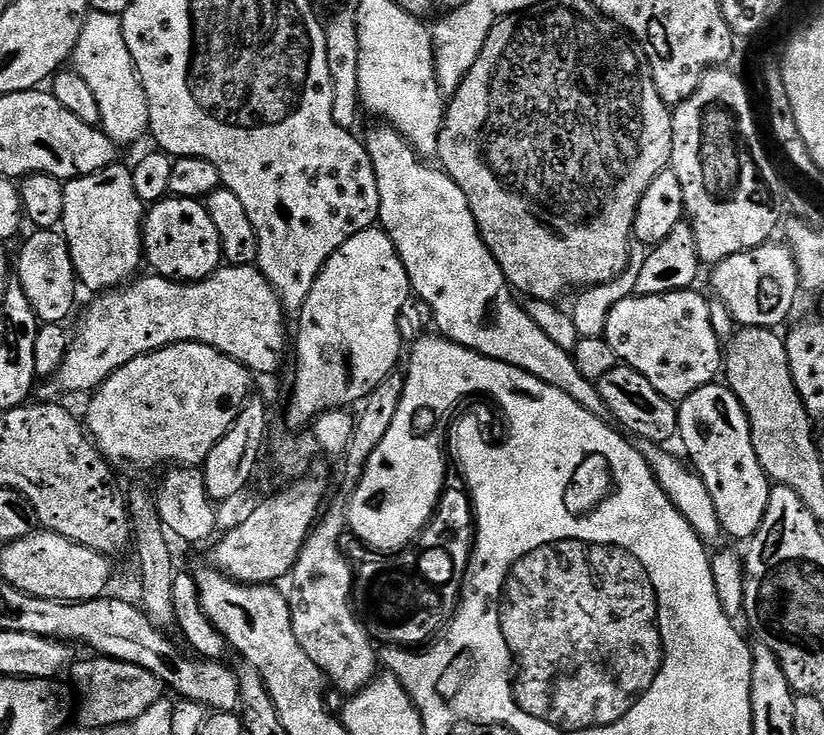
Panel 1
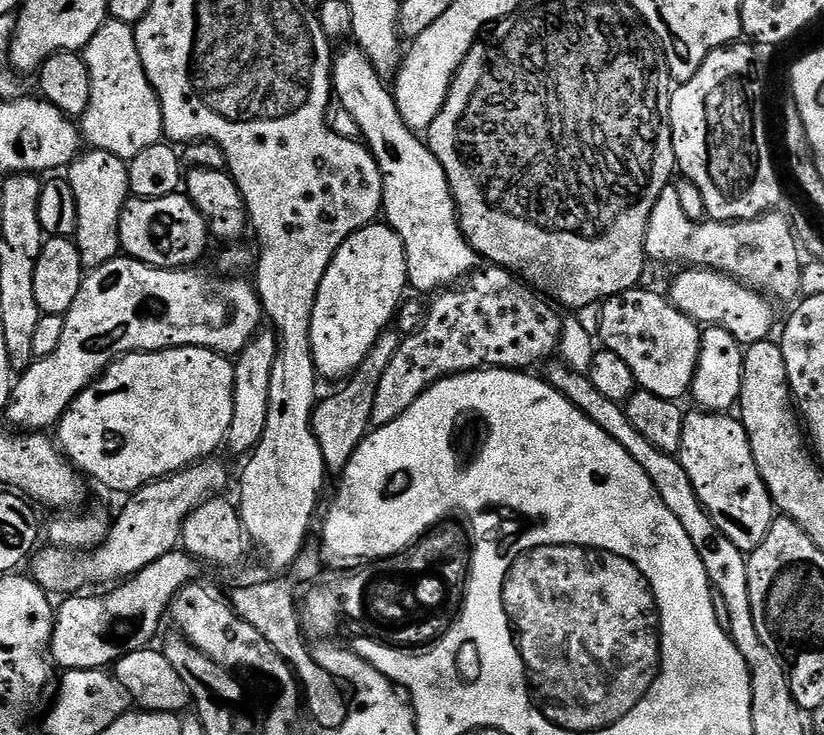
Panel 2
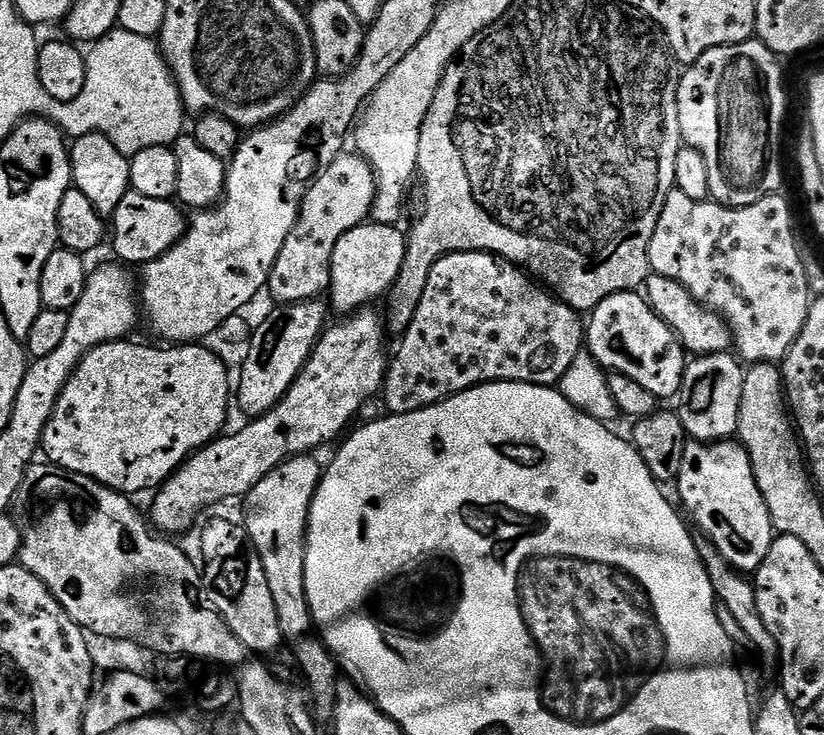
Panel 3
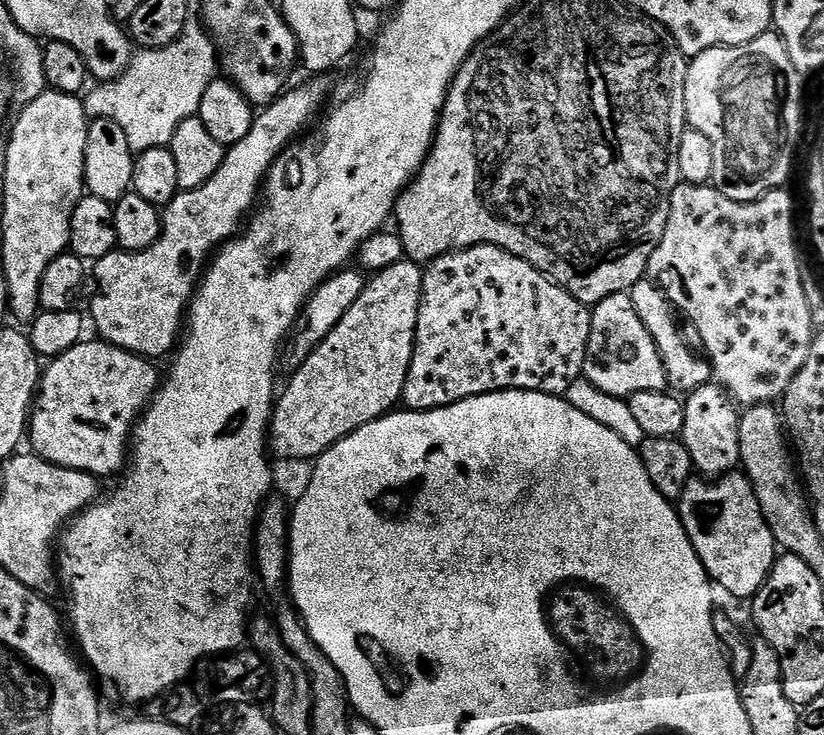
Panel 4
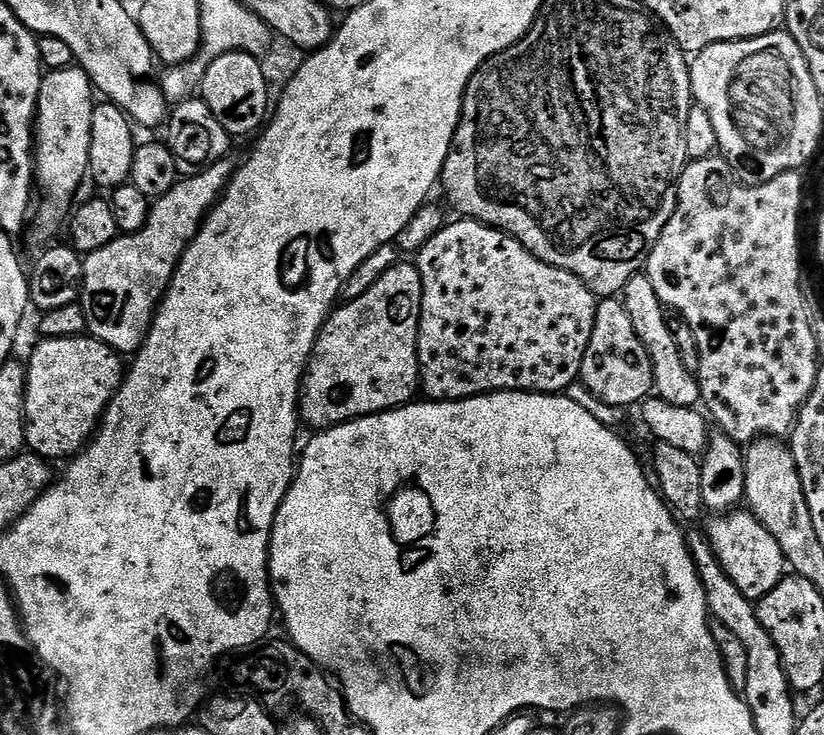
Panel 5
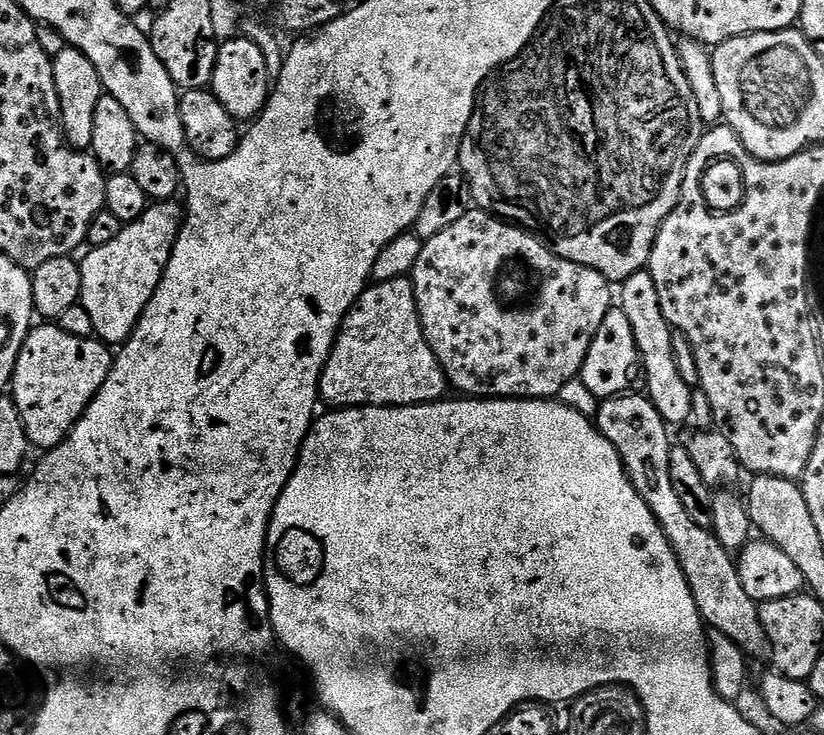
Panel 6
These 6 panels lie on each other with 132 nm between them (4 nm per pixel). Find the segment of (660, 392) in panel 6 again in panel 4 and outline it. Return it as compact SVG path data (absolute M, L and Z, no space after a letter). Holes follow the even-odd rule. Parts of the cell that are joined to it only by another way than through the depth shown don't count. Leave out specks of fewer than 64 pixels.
M645 278L634 285L630 290L630 295L634 302L634 310L638 310L638 318L642 318L642 326L646 326L646 330L650 330L650 338L654 338L654 342L658 346L658 354L662 358L662 366L666 370L668 388L680 394L687 394L696 390L698 386L713 383L711 362L697 349L696 353L684 341L684 336L680 333L679 326L676 325L677 313L663 290Z

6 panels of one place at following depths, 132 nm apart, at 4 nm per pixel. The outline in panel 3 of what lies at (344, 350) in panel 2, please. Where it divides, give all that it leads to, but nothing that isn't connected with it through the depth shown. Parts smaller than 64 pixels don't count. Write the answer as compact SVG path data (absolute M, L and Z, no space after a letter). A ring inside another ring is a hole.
M365 222L354 230L342 234L334 246L332 255L332 283L330 308L333 313L351 314L369 307L371 300L383 297L392 288L402 270L406 251L406 236L399 227L387 222Z

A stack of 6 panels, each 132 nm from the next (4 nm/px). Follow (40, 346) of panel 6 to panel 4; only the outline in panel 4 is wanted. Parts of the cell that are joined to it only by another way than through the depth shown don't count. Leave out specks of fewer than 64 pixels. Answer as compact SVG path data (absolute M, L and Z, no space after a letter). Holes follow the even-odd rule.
M85 339L60 356L51 357L47 361L30 408L30 423L26 432L30 440L32 436L31 451L43 460L88 472L97 478L115 477L125 467L130 433L158 387L158 376L156 380L156 368L152 365L155 363L151 359L136 356L103 339L95 339Z

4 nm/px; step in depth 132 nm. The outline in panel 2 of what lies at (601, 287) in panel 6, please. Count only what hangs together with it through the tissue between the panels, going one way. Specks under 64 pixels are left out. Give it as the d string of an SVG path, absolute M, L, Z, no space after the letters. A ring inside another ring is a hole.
M481 267L459 286L441 291L433 300L436 301L428 308L424 328L418 329L413 336L405 335L401 339L398 354L390 358L390 366L386 366L386 374L382 374L378 395L374 397L372 424L376 428L394 422L403 412L410 410L420 395L444 376L476 372L480 368L532 370L535 369L532 368L535 364L543 365L557 355L560 347L561 313L547 299L542 298L535 288L525 284L519 276L506 268Z

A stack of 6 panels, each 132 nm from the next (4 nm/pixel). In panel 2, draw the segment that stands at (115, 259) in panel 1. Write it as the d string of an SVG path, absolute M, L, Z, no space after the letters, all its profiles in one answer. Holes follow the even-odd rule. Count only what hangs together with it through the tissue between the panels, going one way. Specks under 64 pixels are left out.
M88 150L68 165L66 179L74 190L74 202L78 206L74 243L85 269L91 270L121 255L120 215L124 203L130 199L128 165L109 152Z

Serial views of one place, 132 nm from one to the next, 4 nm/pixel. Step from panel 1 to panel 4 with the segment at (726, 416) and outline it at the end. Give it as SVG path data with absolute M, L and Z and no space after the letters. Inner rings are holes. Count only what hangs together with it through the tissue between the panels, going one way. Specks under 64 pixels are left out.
M731 470L715 478L689 480L680 495L678 511L709 577L740 600L755 596L778 559L778 545L743 471Z

